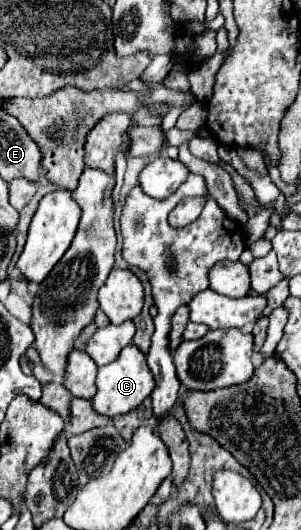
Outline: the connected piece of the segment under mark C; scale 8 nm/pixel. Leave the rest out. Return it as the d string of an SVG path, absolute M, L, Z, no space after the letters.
M129 344L127 348L121 350L121 354L117 356L115 362L99 368L95 386L97 386L97 394L93 396L91 404L97 414L113 418L113 416L127 414L129 410L137 408L153 392L153 376L149 374L145 354L141 354L141 350L137 350L137 346Z

